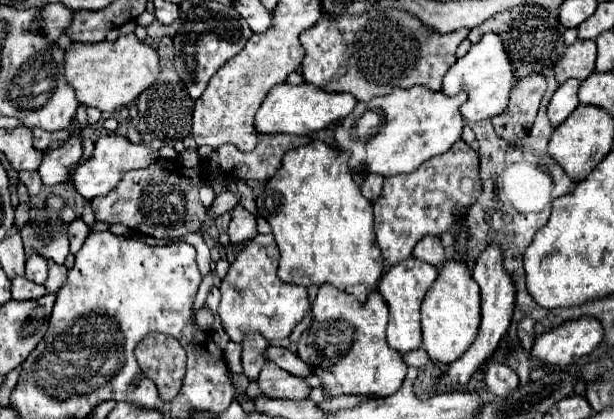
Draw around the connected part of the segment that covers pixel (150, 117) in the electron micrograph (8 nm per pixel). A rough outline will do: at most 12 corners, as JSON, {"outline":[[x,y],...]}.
{"outline":[[171,37],[159,41],[155,89],[137,97],[127,139],[135,145],[189,137],[195,101],[173,67]]}

